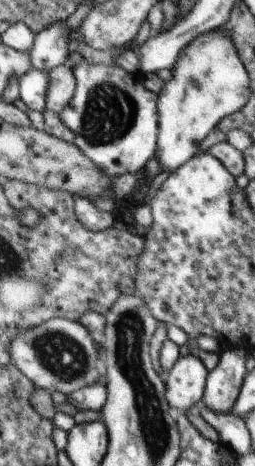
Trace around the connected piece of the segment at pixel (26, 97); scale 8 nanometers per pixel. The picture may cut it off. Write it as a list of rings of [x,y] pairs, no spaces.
[[[29,70],[19,79],[19,99],[28,110],[43,112],[49,87],[47,71]]]

